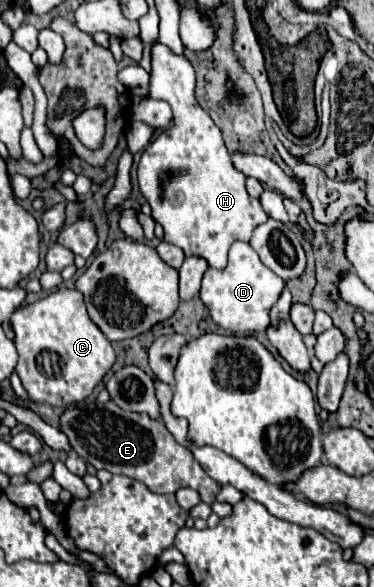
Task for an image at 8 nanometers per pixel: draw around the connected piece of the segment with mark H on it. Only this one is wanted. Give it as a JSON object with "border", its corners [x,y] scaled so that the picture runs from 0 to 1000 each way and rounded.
{"border":[[[412,68],[401,78],[401,112],[406,112],[401,164],[444,170],[460,181],[465,204],[380,259],[380,269],[369,279],[374,324],[406,354],[406,371],[439,385],[439,409],[444,412],[481,419],[497,436],[524,433],[524,436],[551,440],[567,457],[599,457],[615,416],[631,409],[663,412],[679,388],[706,382],[717,375],[717,368],[701,358],[695,344],[674,341],[663,334],[658,300],[626,286],[620,269],[594,242],[588,221],[578,218],[578,211],[567,208],[556,191],[545,191],[524,177],[524,167],[519,167],[524,129],[519,129],[513,109],[497,99],[465,92],[444,75],[428,75],[422,68]]]}

